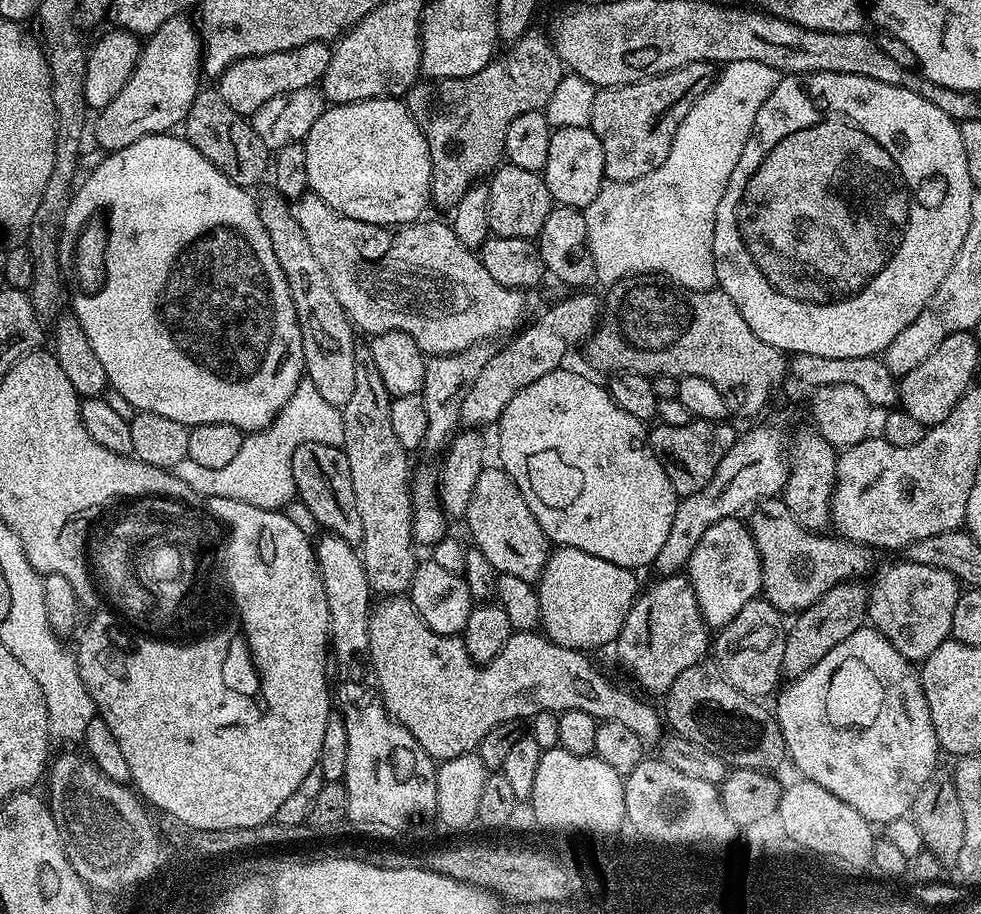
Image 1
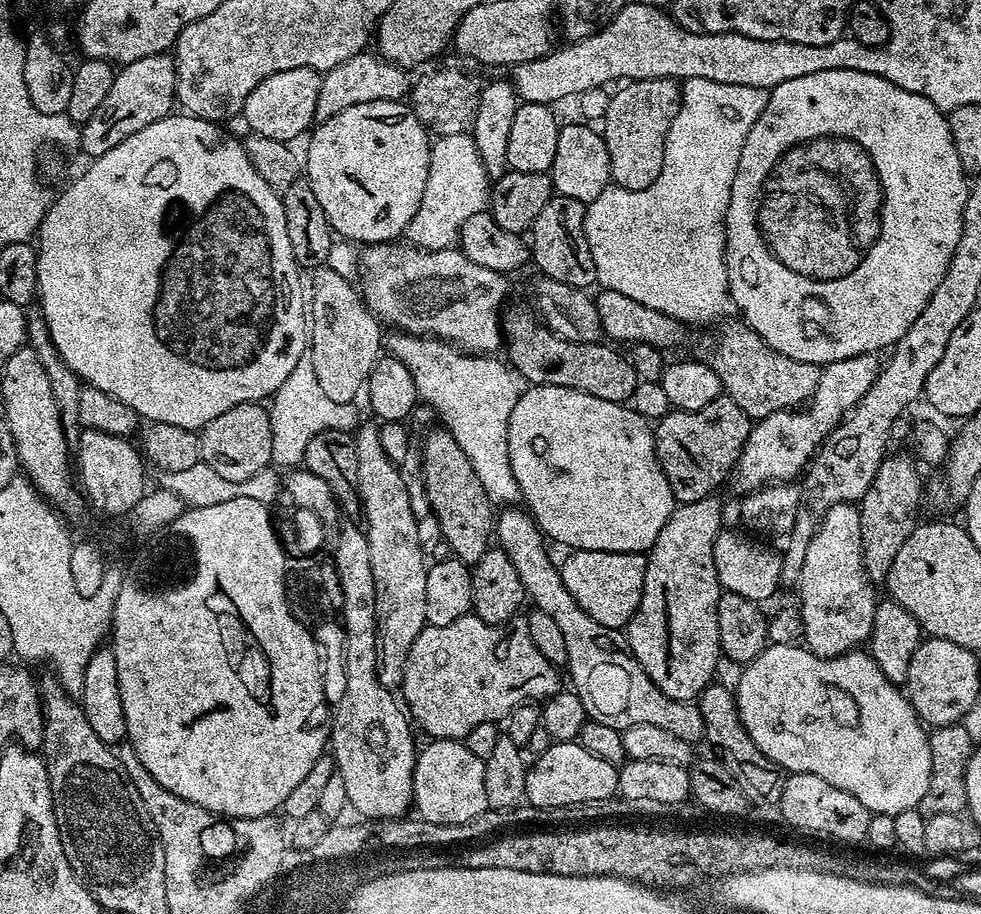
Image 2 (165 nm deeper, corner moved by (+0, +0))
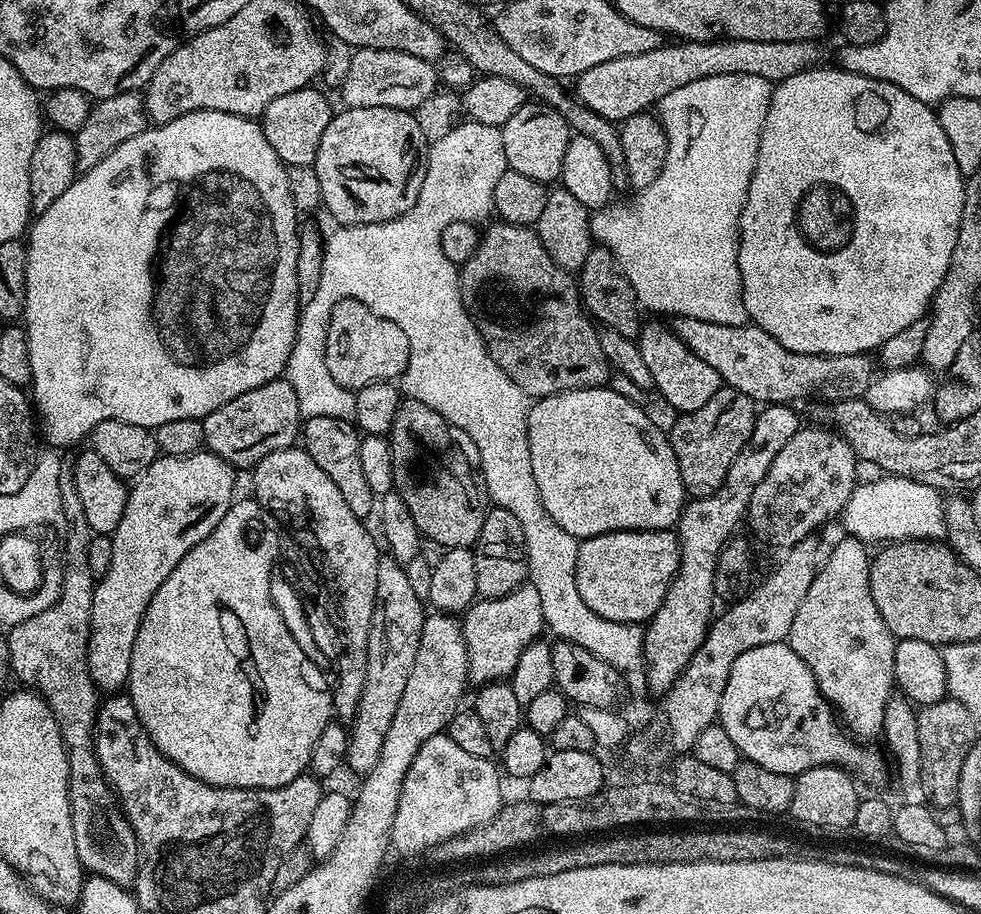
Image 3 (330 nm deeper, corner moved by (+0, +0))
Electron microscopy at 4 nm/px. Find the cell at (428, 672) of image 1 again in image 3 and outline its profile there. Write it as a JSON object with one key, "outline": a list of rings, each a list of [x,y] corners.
{"outline":[[[525,582],[502,598],[477,599],[476,603],[463,613],[462,627],[464,645],[468,651],[469,681],[476,686],[503,681],[518,665],[518,658],[526,646],[530,646],[532,641],[545,631],[542,598],[538,598],[538,590],[534,590],[531,582]]]}

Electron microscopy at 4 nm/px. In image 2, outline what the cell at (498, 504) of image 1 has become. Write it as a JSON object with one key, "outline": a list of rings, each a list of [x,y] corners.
{"outline":[[[508,506],[501,512],[504,513],[501,516],[499,513],[494,520],[495,543],[510,558],[510,562],[514,562],[514,568],[518,570],[518,576],[522,578],[522,586],[527,599],[535,607],[540,608],[542,614],[550,614],[550,618],[561,628],[568,655],[566,671],[568,671],[569,678],[572,679],[570,688],[571,691],[578,694],[578,698],[582,698],[582,706],[588,717],[594,722],[614,726],[614,730],[623,733],[630,726],[658,726],[670,734],[675,734],[677,738],[682,738],[682,742],[690,742],[694,746],[699,745],[704,740],[704,723],[699,707],[692,702],[666,698],[666,694],[662,694],[662,690],[658,690],[658,686],[654,686],[650,674],[646,674],[646,670],[642,670],[638,658],[634,658],[628,645],[627,635],[621,629],[602,626],[602,622],[590,618],[590,614],[586,614],[586,610],[582,610],[582,606],[578,606],[578,602],[574,602],[574,594],[570,594],[570,590],[566,590],[559,567],[555,563],[552,565],[552,556],[548,553],[547,546],[549,547],[549,545],[546,543],[544,533],[523,507]]]}

